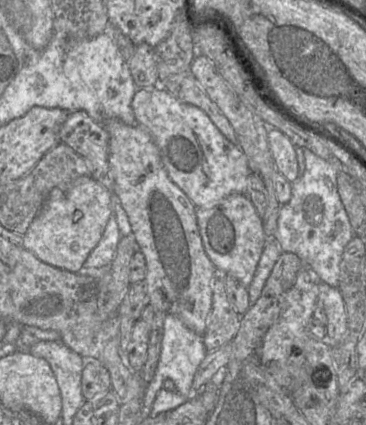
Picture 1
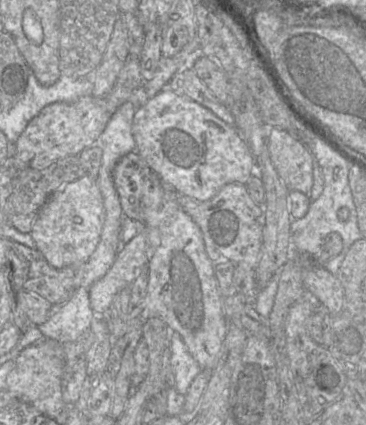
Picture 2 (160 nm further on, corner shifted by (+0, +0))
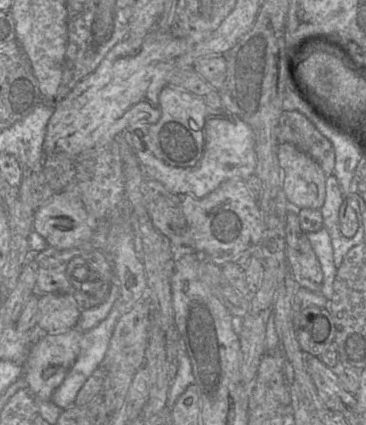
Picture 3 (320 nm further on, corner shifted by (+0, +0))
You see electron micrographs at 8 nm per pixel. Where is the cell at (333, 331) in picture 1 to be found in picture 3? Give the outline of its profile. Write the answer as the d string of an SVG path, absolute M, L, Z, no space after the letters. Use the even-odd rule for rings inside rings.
M297 210L287 213L287 259L290 272L300 288L320 292L323 284L321 264L299 221Z

